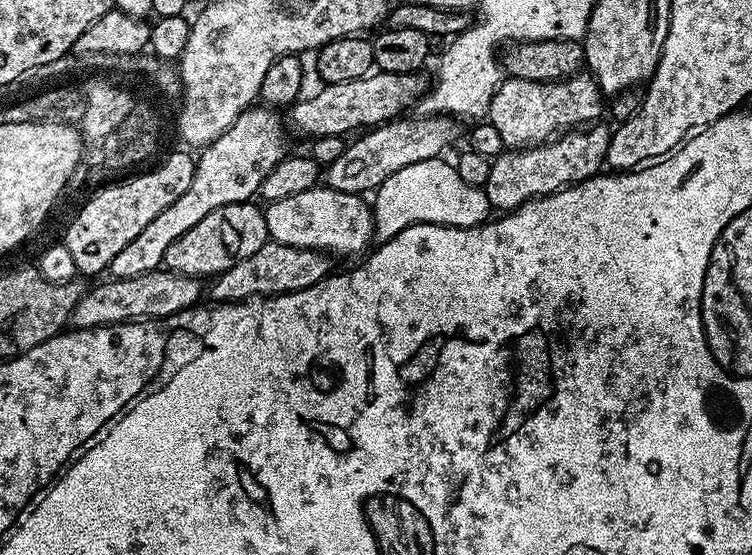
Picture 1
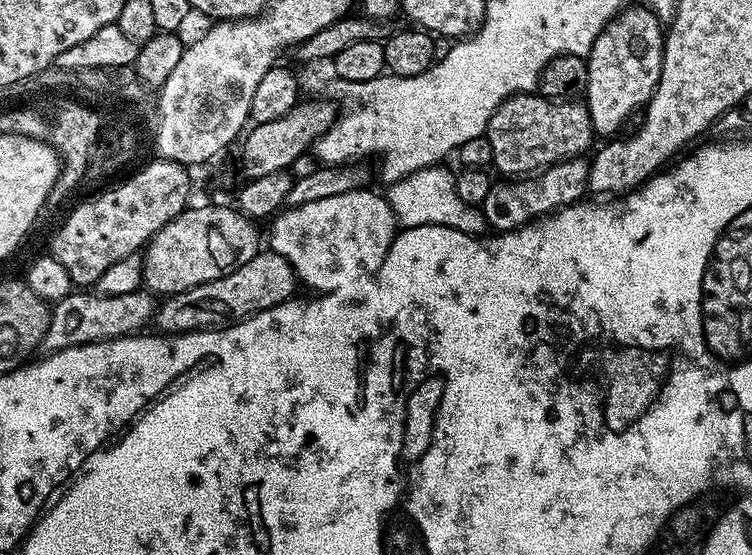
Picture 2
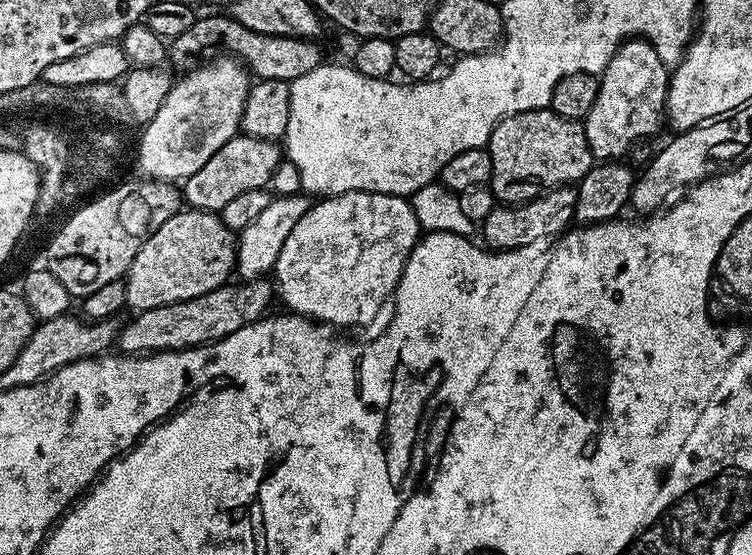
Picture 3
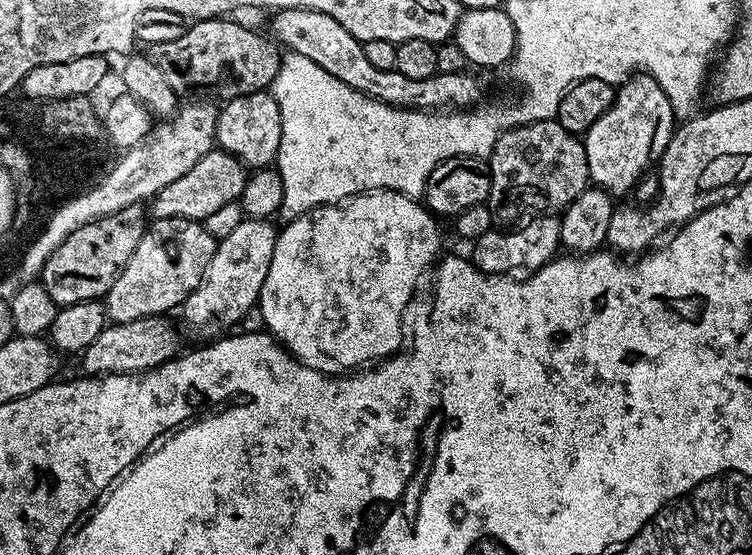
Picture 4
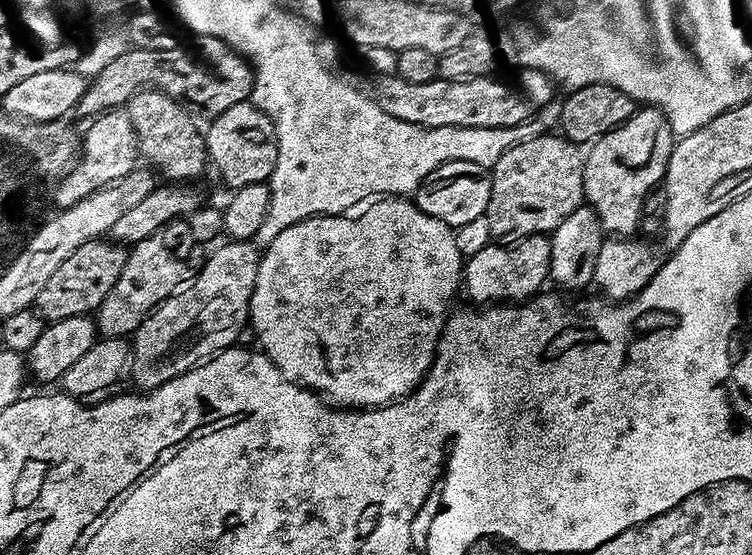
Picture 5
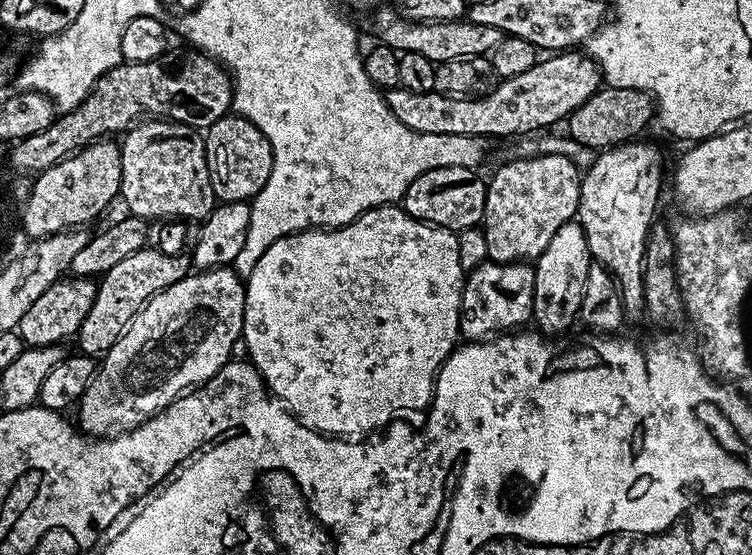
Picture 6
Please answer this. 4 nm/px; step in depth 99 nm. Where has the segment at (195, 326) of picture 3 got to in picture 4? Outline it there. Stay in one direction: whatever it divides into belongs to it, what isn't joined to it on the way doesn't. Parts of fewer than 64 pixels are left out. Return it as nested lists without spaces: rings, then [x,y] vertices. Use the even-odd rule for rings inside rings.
[[[167,315],[138,318],[138,322],[107,323],[102,334],[90,342],[90,346],[79,357],[81,373],[84,376],[110,376],[112,374],[141,374],[176,359],[181,351],[176,337],[177,325],[168,321]],[[176,327],[176,328],[175,328]],[[180,348],[180,349],[179,349]]]

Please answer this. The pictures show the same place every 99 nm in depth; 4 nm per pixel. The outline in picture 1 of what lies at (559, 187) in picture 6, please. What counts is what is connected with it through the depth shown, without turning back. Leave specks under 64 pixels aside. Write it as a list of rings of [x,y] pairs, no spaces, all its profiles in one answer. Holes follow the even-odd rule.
[[[590,74],[569,76],[567,80],[551,80],[550,82],[534,82],[523,80],[517,76],[501,79],[498,90],[490,102],[486,113],[487,123],[502,134],[505,149],[532,148],[536,144],[546,144],[557,134],[571,129],[573,126],[588,126],[599,121],[606,112],[606,100],[596,85],[596,79]]]

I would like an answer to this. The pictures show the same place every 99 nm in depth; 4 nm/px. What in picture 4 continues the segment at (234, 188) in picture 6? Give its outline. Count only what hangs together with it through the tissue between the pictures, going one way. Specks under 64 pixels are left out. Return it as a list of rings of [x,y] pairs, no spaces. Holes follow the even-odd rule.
[[[271,91],[242,94],[227,101],[216,117],[216,144],[236,156],[249,169],[269,167],[275,161],[282,142],[282,114]]]

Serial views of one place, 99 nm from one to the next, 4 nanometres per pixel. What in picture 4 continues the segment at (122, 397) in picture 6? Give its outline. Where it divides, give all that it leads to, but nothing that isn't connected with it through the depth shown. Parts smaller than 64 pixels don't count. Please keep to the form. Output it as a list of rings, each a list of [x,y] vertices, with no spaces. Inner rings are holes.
[[[245,218],[231,234],[226,234],[226,238],[218,241],[204,281],[186,297],[178,309],[181,325],[184,323],[186,327],[193,328],[200,336],[208,336],[204,338],[212,338],[225,330],[235,329],[235,324],[251,308],[253,311],[257,307],[262,282],[266,282],[266,273],[270,270],[270,258],[274,258],[278,228],[272,223],[271,219]]]

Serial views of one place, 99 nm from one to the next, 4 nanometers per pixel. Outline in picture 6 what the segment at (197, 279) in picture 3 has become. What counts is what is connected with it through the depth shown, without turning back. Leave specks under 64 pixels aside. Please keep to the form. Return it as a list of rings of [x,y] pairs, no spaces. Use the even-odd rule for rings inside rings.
[[[155,246],[139,248],[130,258],[122,258],[118,266],[113,266],[110,271],[99,277],[94,306],[90,306],[90,314],[82,318],[80,331],[76,333],[75,343],[80,343],[79,351],[83,355],[93,358],[103,357],[104,353],[118,342],[118,338],[126,330],[126,326],[150,302],[154,294],[166,290],[166,286],[174,286],[182,277],[189,275],[190,260],[187,255],[161,252]]]

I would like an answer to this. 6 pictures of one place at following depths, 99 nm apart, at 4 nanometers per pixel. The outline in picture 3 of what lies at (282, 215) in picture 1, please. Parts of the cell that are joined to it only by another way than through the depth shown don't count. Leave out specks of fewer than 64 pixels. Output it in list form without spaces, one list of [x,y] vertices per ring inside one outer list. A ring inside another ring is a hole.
[[[347,192],[341,196],[329,196],[317,199],[306,210],[306,214],[302,214],[302,218],[298,218],[298,224],[290,230],[290,234],[282,242],[282,252],[278,254],[278,262],[274,269],[274,288],[278,293],[279,303],[281,300],[288,307],[285,309],[289,313],[305,316],[307,320],[319,322],[324,326],[333,324],[336,328],[356,328],[359,324],[368,324],[379,314],[380,307],[384,304],[384,299],[387,296],[389,299],[393,295],[396,283],[400,280],[400,274],[404,269],[406,258],[421,235],[422,229],[418,218],[412,210],[411,203],[403,196],[391,196],[390,194],[382,194],[381,192]]]

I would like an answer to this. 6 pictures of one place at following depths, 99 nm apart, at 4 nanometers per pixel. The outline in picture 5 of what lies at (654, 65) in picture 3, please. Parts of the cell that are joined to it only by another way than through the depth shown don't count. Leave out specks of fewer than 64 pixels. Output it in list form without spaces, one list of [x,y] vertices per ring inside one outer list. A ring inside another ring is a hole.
[[[651,106],[637,107],[632,117],[600,136],[587,149],[584,158],[584,198],[596,211],[605,233],[628,238],[640,224],[648,191],[663,181],[674,137],[664,115]]]

